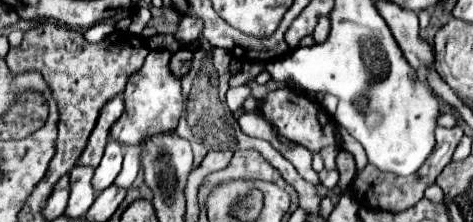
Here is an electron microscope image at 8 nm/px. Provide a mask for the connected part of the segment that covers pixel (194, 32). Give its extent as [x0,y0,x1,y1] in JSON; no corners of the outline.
[177,16,203,44]

